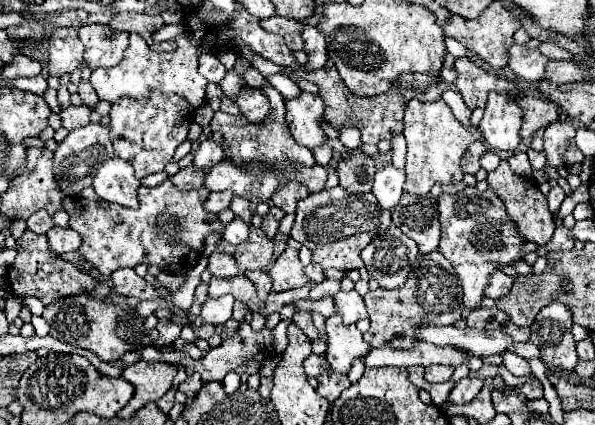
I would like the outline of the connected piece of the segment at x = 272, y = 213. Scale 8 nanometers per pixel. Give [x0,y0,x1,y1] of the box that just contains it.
[263,206,285,238]

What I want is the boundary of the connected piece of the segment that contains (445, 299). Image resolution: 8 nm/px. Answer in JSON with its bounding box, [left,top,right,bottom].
[363,252,463,348]

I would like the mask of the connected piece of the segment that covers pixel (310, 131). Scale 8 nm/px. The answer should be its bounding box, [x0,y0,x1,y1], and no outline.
[285,92,327,150]

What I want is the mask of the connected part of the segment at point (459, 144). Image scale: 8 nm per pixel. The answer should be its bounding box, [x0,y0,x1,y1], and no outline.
[405,100,481,196]

